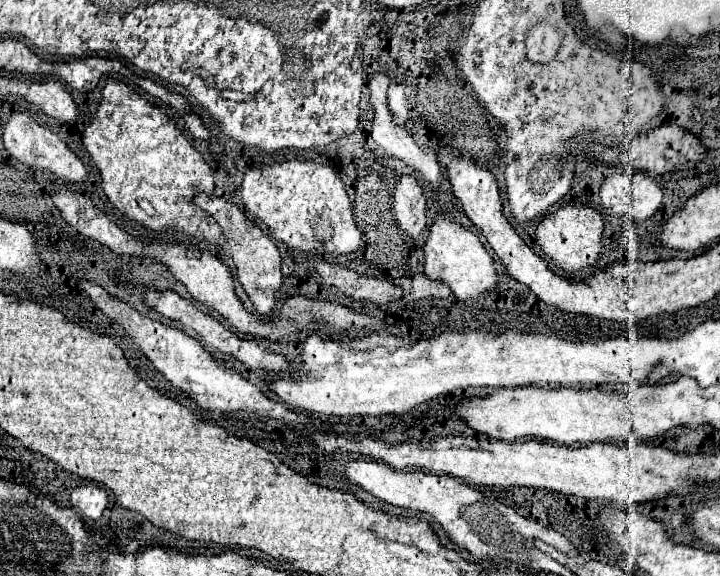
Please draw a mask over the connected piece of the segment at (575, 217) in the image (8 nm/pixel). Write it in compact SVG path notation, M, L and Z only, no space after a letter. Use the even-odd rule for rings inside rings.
M566 204L554 210L554 214L548 214L544 220L538 222L536 228L536 242L540 248L556 260L556 264L566 272L578 272L592 262L596 262L598 254L602 252L602 216L584 204Z

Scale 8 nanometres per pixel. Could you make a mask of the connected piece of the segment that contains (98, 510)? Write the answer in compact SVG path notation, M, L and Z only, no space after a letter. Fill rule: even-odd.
M78 486L70 494L70 506L86 520L98 520L108 506L108 496L100 486Z

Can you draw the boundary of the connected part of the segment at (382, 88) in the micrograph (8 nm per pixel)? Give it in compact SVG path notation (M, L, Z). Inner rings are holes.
M380 72L378 74L372 74L370 76L370 82L368 82L368 88L370 88L370 104L374 108L374 120L372 120L372 136L376 140L378 146L384 148L386 154L390 154L392 158L398 158L402 162L406 162L408 166L412 166L418 174L418 178L422 178L426 184L438 188L440 182L442 182L442 166L438 162L438 156L432 148L428 146L418 146L418 142L414 140L412 134L406 132L404 126L398 126L392 122L392 114L388 112L388 104L386 104L386 90L388 90L388 80L386 76L382 76Z

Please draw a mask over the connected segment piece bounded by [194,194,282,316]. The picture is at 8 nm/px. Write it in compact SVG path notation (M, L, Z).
M196 194L194 202L206 210L210 216L216 218L216 222L222 226L224 238L230 244L230 252L232 252L232 260L236 264L236 274L238 280L244 288L244 292L250 296L254 308L260 314L272 314L272 308L276 304L276 292L282 286L282 272L280 272L280 252L276 248L276 244L270 240L270 236L256 224L252 222L244 210L240 210L238 206L234 206L232 202L214 196L214 194Z

